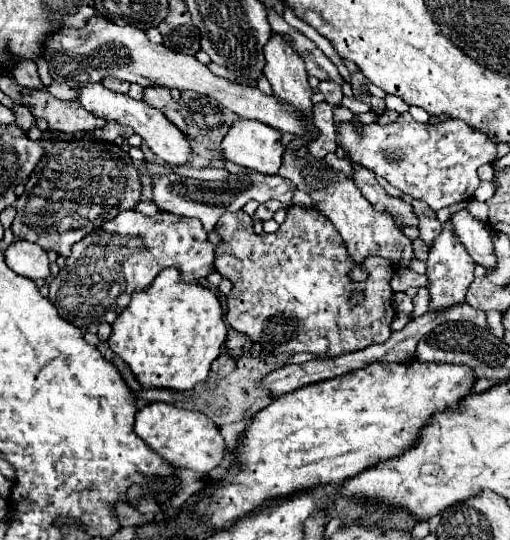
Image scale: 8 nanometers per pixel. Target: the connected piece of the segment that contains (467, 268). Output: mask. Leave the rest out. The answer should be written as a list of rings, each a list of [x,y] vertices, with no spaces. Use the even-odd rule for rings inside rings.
[[[445,222],[441,234],[435,238],[435,242],[431,246],[429,260],[427,260],[429,294],[431,294],[429,310],[443,310],[443,308],[465,302],[465,292],[473,280],[473,270],[475,270],[473,258],[467,254],[467,250],[463,250],[463,244],[451,234],[451,224]]]

